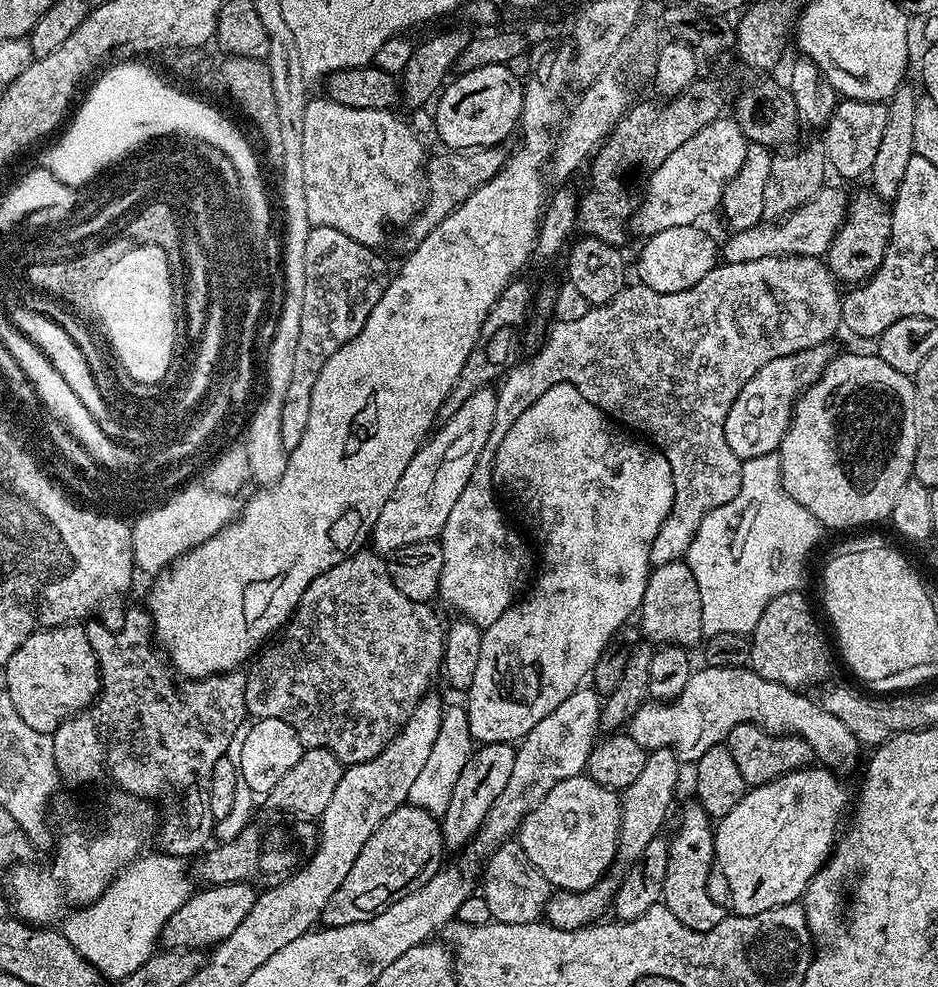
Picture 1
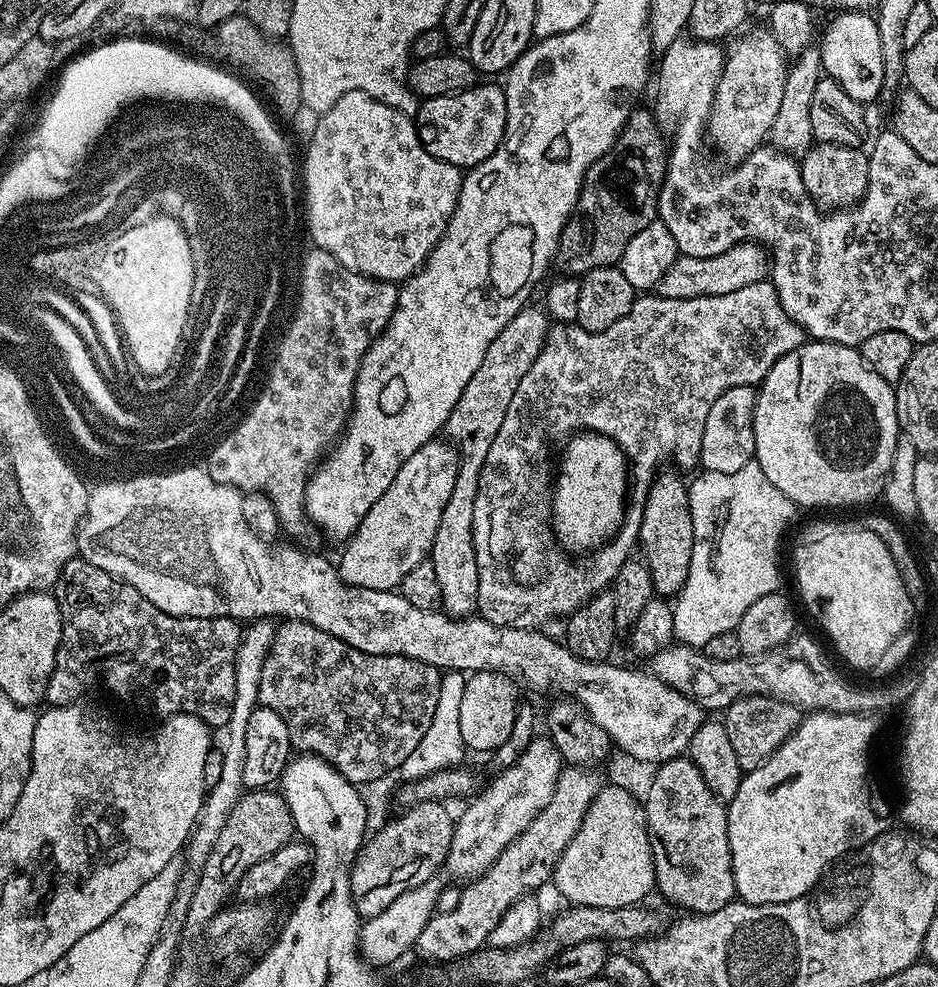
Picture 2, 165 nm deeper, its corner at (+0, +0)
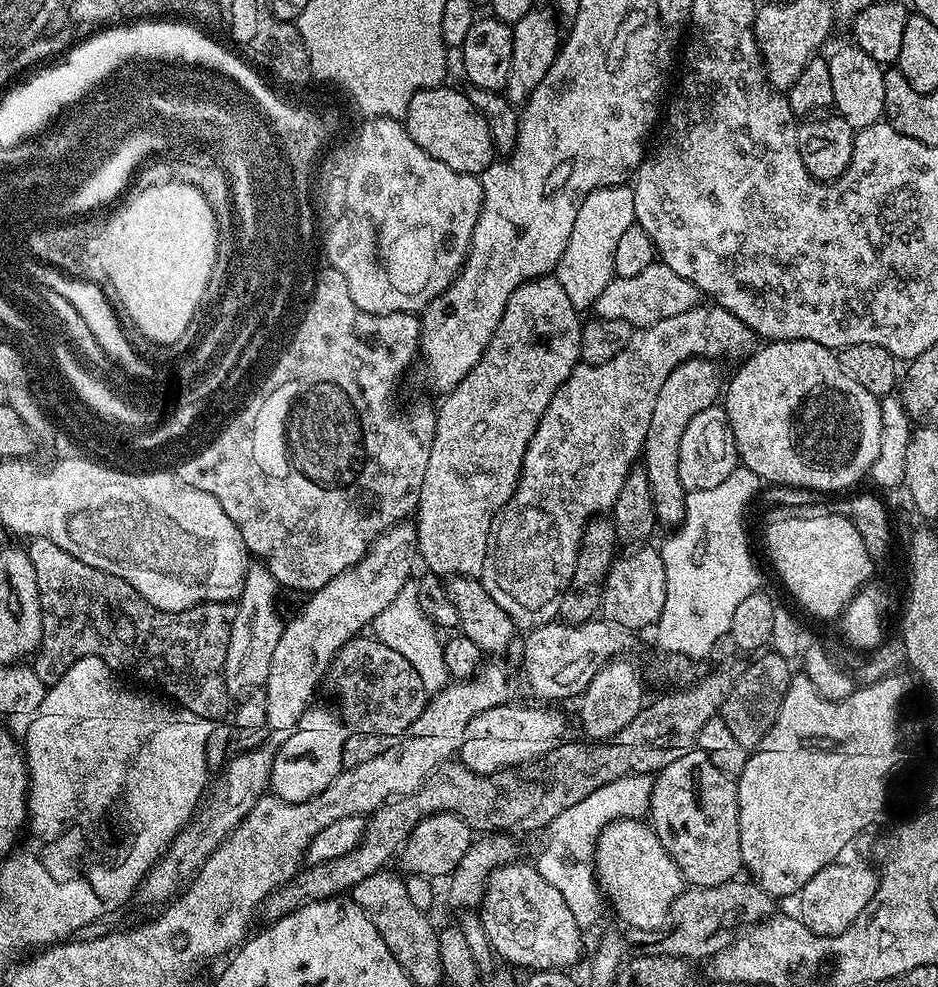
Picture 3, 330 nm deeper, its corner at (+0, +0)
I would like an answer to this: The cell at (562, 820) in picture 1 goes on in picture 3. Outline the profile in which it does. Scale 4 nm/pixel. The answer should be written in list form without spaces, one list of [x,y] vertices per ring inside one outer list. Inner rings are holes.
[[[643,819],[612,820],[596,840],[596,878],[601,893],[612,899],[612,908],[632,928],[655,933],[685,887],[678,866],[656,837],[656,831]]]

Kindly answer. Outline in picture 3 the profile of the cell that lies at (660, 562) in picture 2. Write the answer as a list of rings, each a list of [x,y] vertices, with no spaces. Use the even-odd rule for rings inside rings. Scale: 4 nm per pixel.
[[[688,360],[679,364],[670,374],[670,378],[662,382],[662,390],[658,390],[654,414],[650,414],[650,430],[646,430],[642,453],[642,467],[646,478],[650,480],[650,494],[654,498],[657,525],[679,526],[684,523],[686,493],[682,478],[678,478],[678,446],[682,442],[682,434],[686,434],[686,426],[690,426],[690,418],[713,407],[721,395],[722,380],[720,384],[720,372],[716,367],[710,360]]]

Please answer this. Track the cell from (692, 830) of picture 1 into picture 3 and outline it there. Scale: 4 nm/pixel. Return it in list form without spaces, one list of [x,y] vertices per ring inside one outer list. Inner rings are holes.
[[[699,750],[682,754],[675,762],[670,762],[661,772],[655,773],[650,798],[650,827],[656,831],[656,837],[678,866],[681,876],[689,885],[697,888],[718,886],[722,882],[737,879],[742,872],[740,858],[740,819],[738,818],[737,781],[722,774],[710,758]]]

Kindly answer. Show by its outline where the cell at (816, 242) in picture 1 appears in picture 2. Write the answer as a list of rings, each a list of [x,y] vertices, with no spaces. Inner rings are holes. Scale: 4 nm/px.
[[[749,242],[736,244],[722,254],[714,254],[714,258],[690,258],[680,256],[670,266],[658,285],[659,295],[666,298],[689,300],[699,296],[721,296],[734,294],[734,290],[742,290],[744,286],[754,286],[758,282],[768,280],[770,276],[770,256],[759,243]]]

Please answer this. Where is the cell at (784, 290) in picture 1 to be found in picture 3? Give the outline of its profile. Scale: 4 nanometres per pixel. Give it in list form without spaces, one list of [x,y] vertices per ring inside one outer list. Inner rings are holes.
[[[719,306],[704,307],[691,308],[682,314],[674,314],[670,318],[662,318],[650,325],[649,328],[633,331],[629,344],[616,357],[602,365],[589,365],[583,362],[577,364],[572,369],[570,378],[566,378],[566,382],[552,395],[552,400],[546,406],[546,410],[542,414],[542,418],[528,443],[528,449],[524,455],[524,464],[520,467],[520,480],[516,483],[516,493],[508,499],[508,505],[501,512],[496,513],[495,518],[492,520],[486,562],[482,566],[478,577],[482,582],[482,586],[486,586],[486,594],[490,594],[490,598],[494,598],[494,602],[498,602],[498,606],[502,606],[502,610],[506,610],[506,614],[510,614],[510,618],[518,626],[523,626],[528,630],[541,628],[544,624],[553,623],[559,617],[559,599],[574,578],[584,527],[588,525],[589,520],[599,517],[601,514],[611,513],[614,502],[618,502],[618,492],[622,490],[622,482],[626,482],[626,474],[641,459],[644,443],[646,442],[646,430],[650,430],[650,414],[654,414],[654,402],[658,398],[658,390],[662,390],[662,382],[666,382],[666,378],[670,378],[670,374],[679,364],[684,364],[688,360],[699,358],[716,362],[719,361],[719,356],[730,355],[732,348],[744,348],[747,346],[747,338],[740,336],[742,334],[745,335],[746,332],[741,320],[735,320],[725,308]]]

